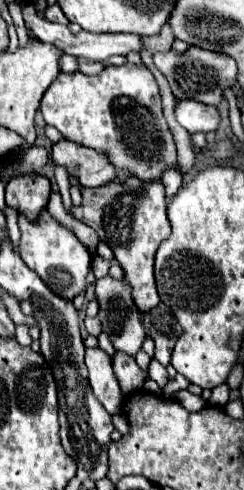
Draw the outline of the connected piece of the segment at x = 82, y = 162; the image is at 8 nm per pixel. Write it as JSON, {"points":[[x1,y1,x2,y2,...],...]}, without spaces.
{"points":[[61,140,53,144,53,160,55,164,67,166,69,172,75,172,81,186,101,186,117,176,117,168,103,156,103,152,95,152,87,146,79,146,69,140]]}

